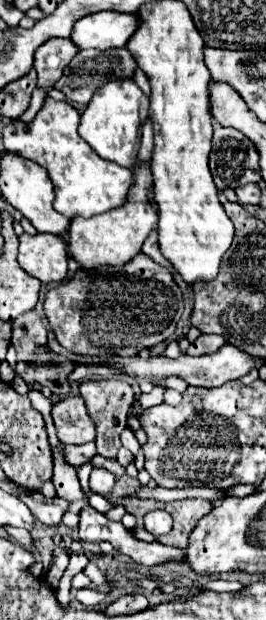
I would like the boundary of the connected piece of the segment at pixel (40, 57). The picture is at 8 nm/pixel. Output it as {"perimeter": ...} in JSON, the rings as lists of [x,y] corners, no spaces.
{"perimeter":[[[53,39],[41,45],[35,53],[35,71],[37,71],[37,87],[51,89],[55,81],[61,77],[63,69],[71,63],[71,59],[79,53],[77,45],[71,39]]]}

